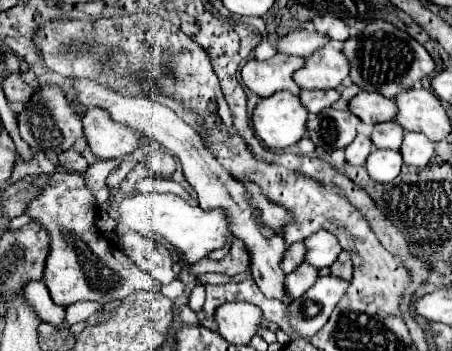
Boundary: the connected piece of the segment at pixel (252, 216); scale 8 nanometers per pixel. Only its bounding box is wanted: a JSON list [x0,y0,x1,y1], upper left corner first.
[74,80,290,304]

